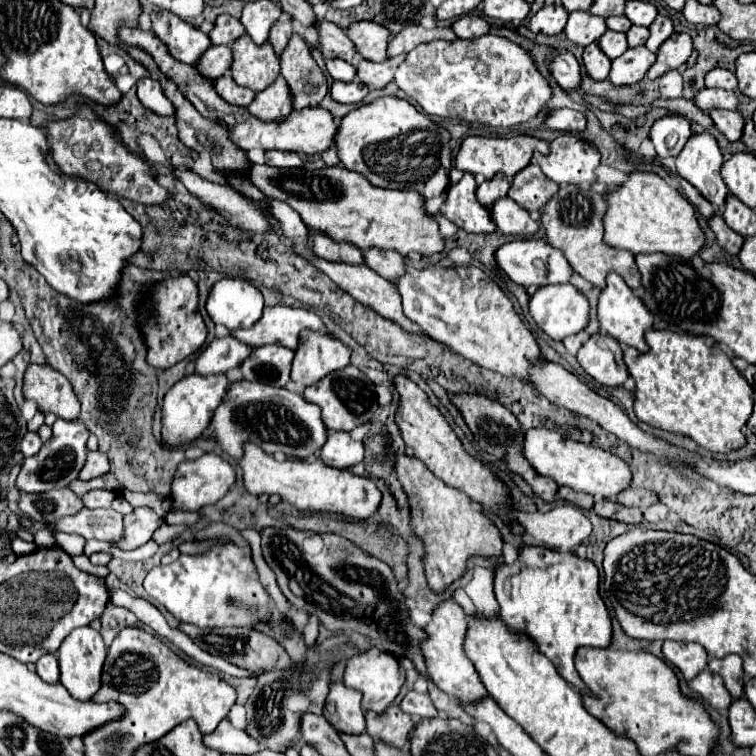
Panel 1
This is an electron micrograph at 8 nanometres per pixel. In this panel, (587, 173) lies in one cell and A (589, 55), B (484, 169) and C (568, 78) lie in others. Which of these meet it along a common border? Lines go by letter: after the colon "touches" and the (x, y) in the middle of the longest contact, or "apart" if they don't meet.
A: apart
B: touches (541, 152)
C: apart

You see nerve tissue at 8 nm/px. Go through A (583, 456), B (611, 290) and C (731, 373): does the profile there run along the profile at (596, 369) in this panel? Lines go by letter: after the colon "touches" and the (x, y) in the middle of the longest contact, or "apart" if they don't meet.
A: apart
B: touches (612, 336)
C: touches (624, 361)

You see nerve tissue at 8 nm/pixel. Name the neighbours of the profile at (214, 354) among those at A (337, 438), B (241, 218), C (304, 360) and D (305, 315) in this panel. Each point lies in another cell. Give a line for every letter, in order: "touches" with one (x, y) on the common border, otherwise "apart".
A: apart
B: apart
C: apart
D: touches (242, 340)

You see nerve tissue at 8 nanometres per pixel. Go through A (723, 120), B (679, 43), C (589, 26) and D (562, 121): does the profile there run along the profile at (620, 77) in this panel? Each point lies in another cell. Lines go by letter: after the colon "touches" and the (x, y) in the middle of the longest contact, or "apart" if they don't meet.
A: apart
B: touches (651, 64)
C: apart
D: apart

